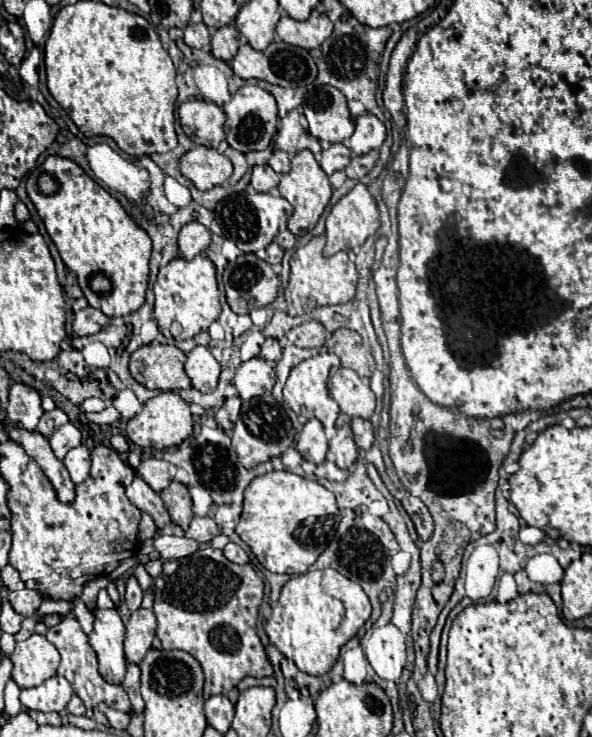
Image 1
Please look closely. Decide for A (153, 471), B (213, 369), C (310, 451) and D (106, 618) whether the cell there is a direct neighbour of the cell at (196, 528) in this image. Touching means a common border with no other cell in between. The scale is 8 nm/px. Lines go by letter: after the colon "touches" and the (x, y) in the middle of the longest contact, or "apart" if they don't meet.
A: apart
B: apart
C: apart
D: apart

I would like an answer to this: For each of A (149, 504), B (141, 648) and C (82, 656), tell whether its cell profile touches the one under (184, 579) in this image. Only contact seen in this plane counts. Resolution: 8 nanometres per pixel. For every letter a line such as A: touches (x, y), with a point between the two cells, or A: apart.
A: apart
B: touches (155, 620)
C: apart

